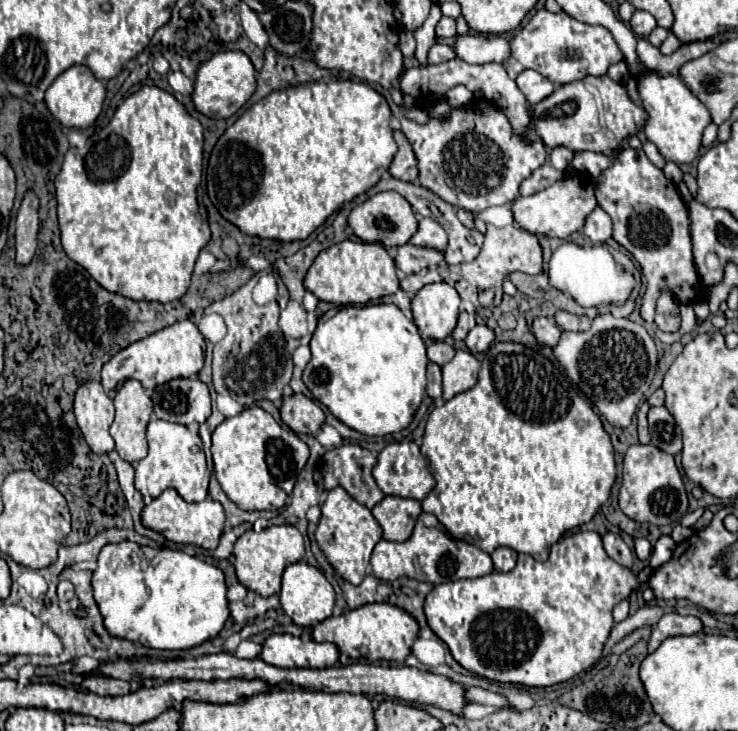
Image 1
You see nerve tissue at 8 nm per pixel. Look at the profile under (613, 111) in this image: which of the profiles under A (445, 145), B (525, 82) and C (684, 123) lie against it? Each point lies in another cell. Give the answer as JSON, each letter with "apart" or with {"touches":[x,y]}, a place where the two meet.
{"A":{"touches":[537,135]},"B":{"touches":[544,97]},"C":{"touches":[647,113]}}

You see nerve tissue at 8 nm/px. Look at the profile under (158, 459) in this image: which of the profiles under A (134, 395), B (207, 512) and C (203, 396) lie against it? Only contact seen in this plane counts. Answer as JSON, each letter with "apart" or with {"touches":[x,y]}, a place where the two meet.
{"A":{"touches":[146,440]},"B":{"touches":[178,494]},"C":{"touches":[170,421]}}

